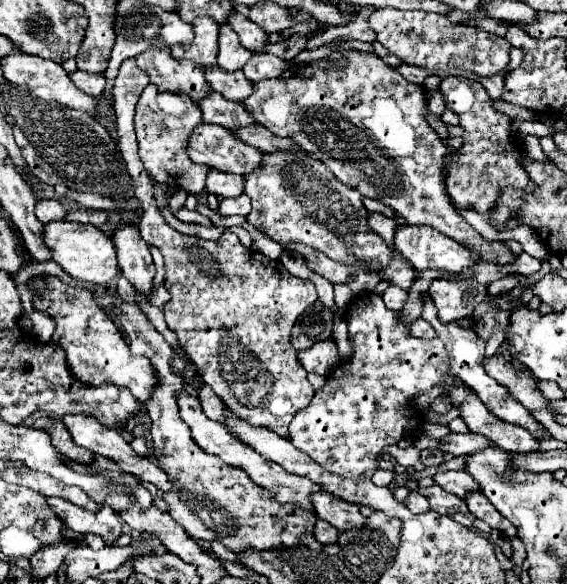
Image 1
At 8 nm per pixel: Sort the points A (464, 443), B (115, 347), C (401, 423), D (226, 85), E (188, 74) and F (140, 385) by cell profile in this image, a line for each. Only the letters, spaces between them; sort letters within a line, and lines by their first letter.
A
B F
C
D
E

